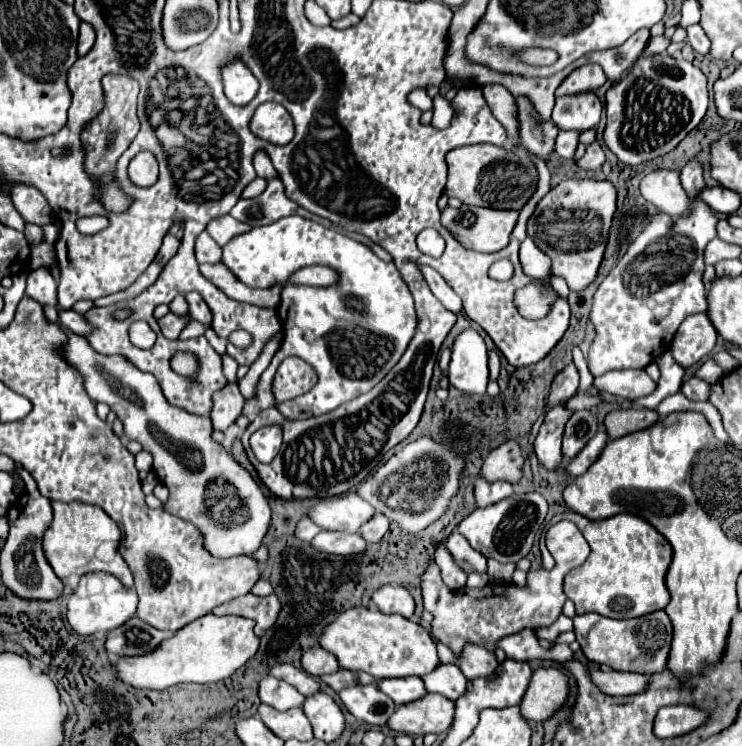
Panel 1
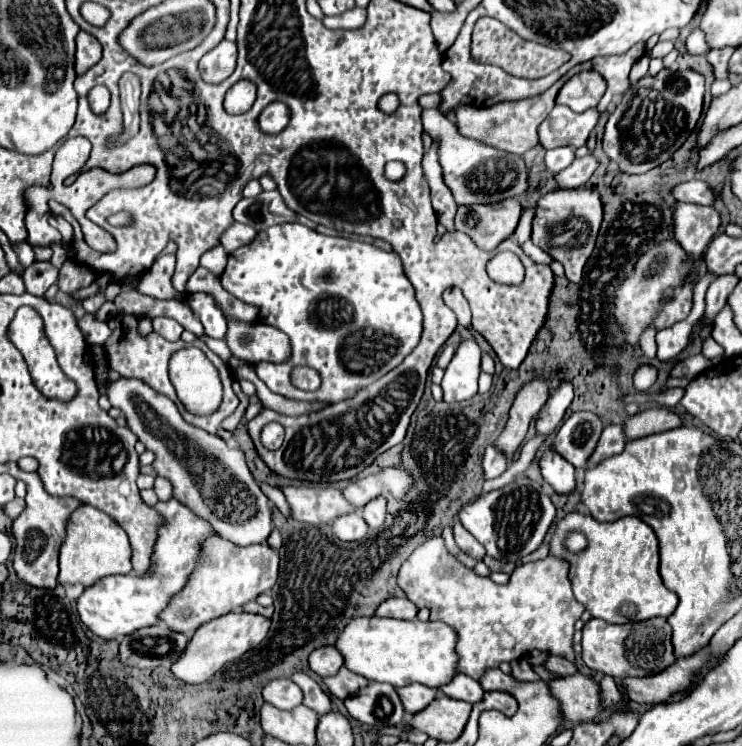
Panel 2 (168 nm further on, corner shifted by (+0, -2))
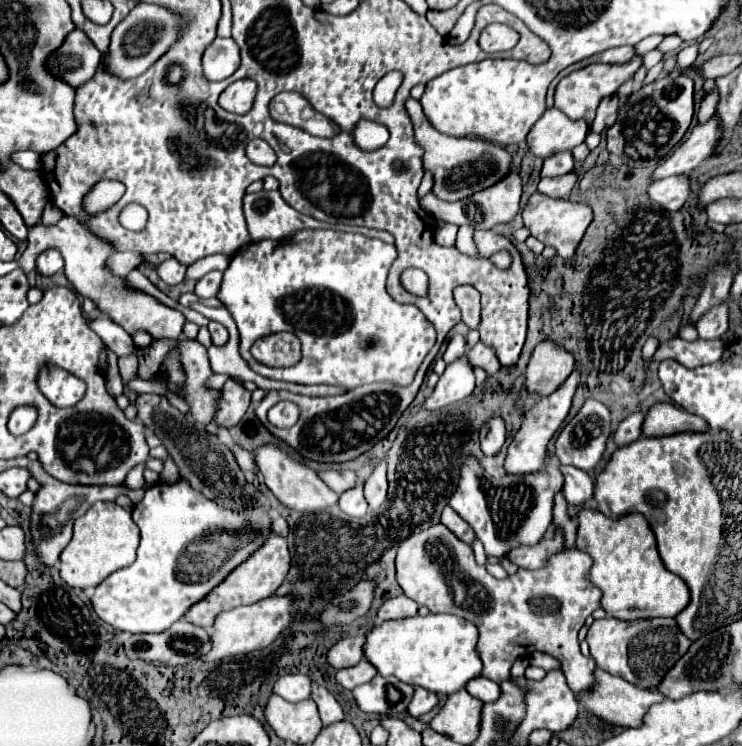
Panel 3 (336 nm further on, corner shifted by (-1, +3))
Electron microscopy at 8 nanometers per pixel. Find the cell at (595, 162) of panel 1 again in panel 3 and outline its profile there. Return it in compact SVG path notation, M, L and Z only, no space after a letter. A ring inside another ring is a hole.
M565 174L559 178L541 178L537 192L551 196L551 198L569 198L569 192L573 188L573 184L577 182L577 174Z

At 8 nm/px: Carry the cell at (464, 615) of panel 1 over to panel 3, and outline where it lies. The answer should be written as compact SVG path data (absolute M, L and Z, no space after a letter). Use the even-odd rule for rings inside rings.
M435 524L427 530L411 534L407 540L401 542L397 550L397 582L409 598L413 598L419 606L427 606L433 614L455 614L477 626L479 654L483 658L485 678L501 684L509 678L509 670L517 658L525 658L539 650L555 656L561 662L567 684L577 696L595 686L593 672L597 668L593 658L585 658L581 654L577 640L581 626L599 608L601 602L601 590L589 580L591 566L593 558L587 552L571 548L563 554L555 554L555 558L551 558L551 562L543 570L519 570L505 580L497 580L485 570L485 566L479 566L475 562L471 546L455 538L455 534L451 534L451 530L447 530L443 524Z

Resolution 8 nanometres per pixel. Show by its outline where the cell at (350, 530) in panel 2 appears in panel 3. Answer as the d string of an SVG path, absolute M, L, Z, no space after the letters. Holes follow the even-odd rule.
M357 484L357 486L349 488L349 490L345 490L341 494L341 498L339 498L339 506L351 518L365 516L365 512L367 512L367 500L363 496L363 486Z

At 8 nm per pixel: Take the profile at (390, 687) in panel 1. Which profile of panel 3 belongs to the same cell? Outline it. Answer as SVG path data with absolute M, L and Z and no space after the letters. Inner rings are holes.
M417 686L415 688L415 698L411 700L407 712L417 718L417 716L423 716L423 714L431 712L437 706L437 702L439 702L439 696L437 694L431 694L429 690L423 690L423 688Z

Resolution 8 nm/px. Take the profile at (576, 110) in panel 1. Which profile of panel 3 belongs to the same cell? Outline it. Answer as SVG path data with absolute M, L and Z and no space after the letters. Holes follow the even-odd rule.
M549 108L527 134L527 146L537 158L547 158L557 152L573 150L585 140L585 136L585 122L571 122L561 110Z

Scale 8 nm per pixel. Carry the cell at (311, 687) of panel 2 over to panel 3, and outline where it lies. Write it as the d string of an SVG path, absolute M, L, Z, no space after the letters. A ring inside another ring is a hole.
M313 682L313 694L311 694L311 698L315 700L315 704L319 708L323 726L329 726L333 722L341 722L345 718L339 702L329 694L327 688L323 688L323 686L319 686L319 684Z

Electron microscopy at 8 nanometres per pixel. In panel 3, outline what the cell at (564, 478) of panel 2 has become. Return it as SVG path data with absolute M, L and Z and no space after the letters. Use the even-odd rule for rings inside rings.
M561 466L561 472L565 476L563 494L565 494L569 504L581 506L581 504L585 504L587 500L593 498L595 482L593 482L593 478L587 472L575 470L573 466Z

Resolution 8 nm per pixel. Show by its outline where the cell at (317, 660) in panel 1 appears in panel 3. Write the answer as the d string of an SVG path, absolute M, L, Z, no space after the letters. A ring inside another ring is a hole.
M347 636L341 638L327 654L327 662L335 668L349 668L355 666L365 654L363 654L363 644L365 644L365 636Z

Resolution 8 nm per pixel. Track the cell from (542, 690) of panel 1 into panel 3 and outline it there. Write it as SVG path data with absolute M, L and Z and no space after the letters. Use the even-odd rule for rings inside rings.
M595 670L595 680L597 680L597 686L589 690L587 694L581 694L579 704L583 704L587 710L591 710L601 720L607 720L609 724L615 724L621 728L639 728L643 724L643 716L647 714L647 710L653 704L665 700L665 696L659 692L637 688L635 684L629 684L627 680L619 676L611 676L609 672L603 672L603 670Z

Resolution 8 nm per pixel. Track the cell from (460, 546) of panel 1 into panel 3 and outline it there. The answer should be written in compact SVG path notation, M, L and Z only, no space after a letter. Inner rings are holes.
M445 506L443 508L443 514L441 514L441 524L445 524L459 540L471 544L475 540L475 534L473 534L473 528L451 508L451 506Z

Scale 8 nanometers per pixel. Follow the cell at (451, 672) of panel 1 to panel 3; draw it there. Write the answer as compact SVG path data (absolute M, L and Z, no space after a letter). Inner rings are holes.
M475 678L475 682L471 682L471 686L467 686L467 692L475 698L479 698L481 702L495 702L501 694L501 688L497 682L491 682L487 678Z

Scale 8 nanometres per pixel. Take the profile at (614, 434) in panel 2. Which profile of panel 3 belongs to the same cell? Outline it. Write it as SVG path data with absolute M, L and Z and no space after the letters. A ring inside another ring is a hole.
M637 412L637 414L631 414L629 418L625 418L623 422L619 422L619 426L615 430L615 442L617 442L617 446L627 446L627 444L635 442L641 436L643 420L645 420L645 414Z

